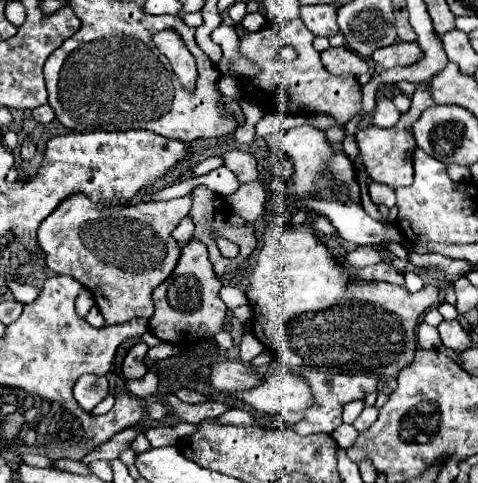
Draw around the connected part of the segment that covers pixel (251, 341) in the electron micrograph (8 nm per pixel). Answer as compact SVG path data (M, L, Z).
M248 333L243 335L240 342L240 357L242 360L250 362L264 349L264 345L252 333Z

